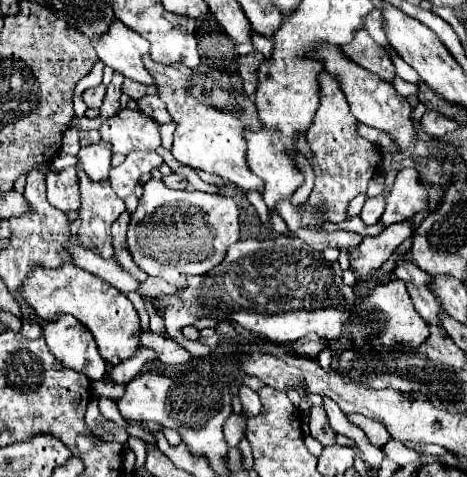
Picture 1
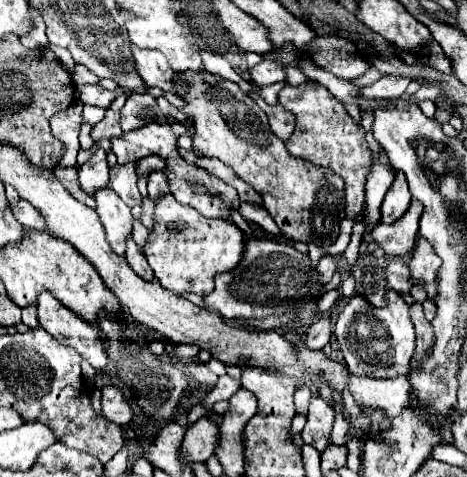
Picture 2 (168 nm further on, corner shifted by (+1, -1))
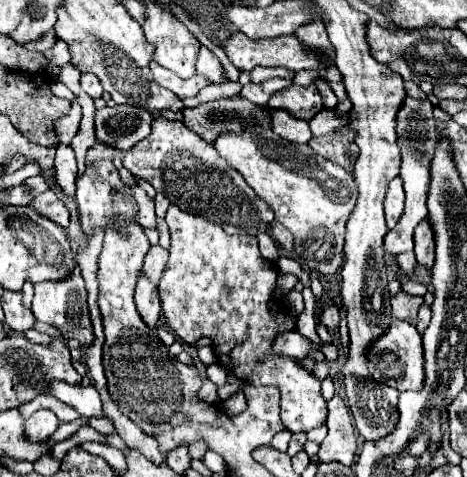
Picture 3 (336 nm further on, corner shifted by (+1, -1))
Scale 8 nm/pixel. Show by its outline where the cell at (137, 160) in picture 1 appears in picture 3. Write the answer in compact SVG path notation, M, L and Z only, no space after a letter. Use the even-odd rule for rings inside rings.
M132 187L132 193L134 193L134 199L140 207L138 211L138 223L142 227L150 227L150 229L156 229L156 213L154 213L154 201L146 195L146 191L142 187Z

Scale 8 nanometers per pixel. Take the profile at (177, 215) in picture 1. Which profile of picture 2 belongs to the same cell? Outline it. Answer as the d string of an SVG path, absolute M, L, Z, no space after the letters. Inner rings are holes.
M172 193L160 195L156 201L154 223L156 227L142 253L162 287L176 295L210 293L214 289L214 275L234 269L244 251L244 233L232 221L206 219L196 209L180 205Z

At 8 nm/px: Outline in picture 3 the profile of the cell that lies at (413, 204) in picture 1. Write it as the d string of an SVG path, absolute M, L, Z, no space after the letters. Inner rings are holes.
M396 177L388 185L388 193L384 199L384 213L386 213L386 225L388 225L388 229L392 229L402 215L402 181L400 181L400 177Z

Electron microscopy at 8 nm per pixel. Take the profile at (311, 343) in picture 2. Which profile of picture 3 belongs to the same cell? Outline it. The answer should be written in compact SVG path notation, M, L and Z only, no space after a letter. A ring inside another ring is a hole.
M330 305L320 313L320 323L324 327L328 327L330 331L340 327L340 307L338 305Z

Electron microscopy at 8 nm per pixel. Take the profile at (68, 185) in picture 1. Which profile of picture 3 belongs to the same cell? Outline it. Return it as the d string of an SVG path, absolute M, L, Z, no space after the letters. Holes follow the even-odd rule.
M58 145L54 167L56 167L58 185L68 195L74 195L74 187L76 187L74 185L74 179L76 179L76 157L74 157L74 151L72 151L70 145Z

